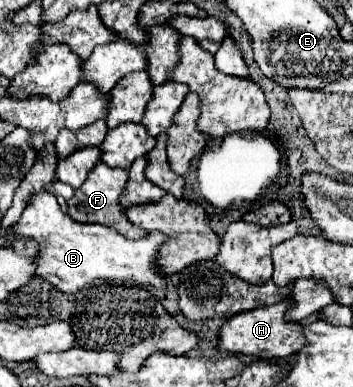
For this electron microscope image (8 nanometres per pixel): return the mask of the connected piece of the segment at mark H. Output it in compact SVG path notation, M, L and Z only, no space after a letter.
M282 298L278 304L266 308L254 308L250 312L240 312L232 316L220 330L220 348L232 354L250 354L256 358L288 358L296 354L302 344L306 344L304 326L300 322L284 320L286 310L290 308L290 298Z

